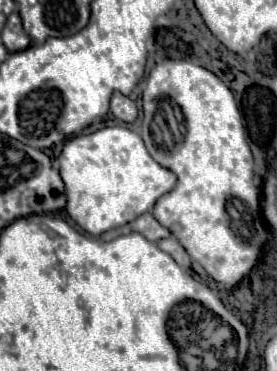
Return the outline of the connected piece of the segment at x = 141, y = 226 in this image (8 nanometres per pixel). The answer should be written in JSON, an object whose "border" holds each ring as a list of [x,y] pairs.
{"border":[[[143,213],[135,221],[131,221],[129,231],[137,231],[137,233],[141,233],[145,239],[149,239],[153,243],[157,243],[157,241],[161,241],[161,239],[171,235],[169,229],[165,229],[163,225],[159,225],[159,221],[155,221],[153,213]]]}

